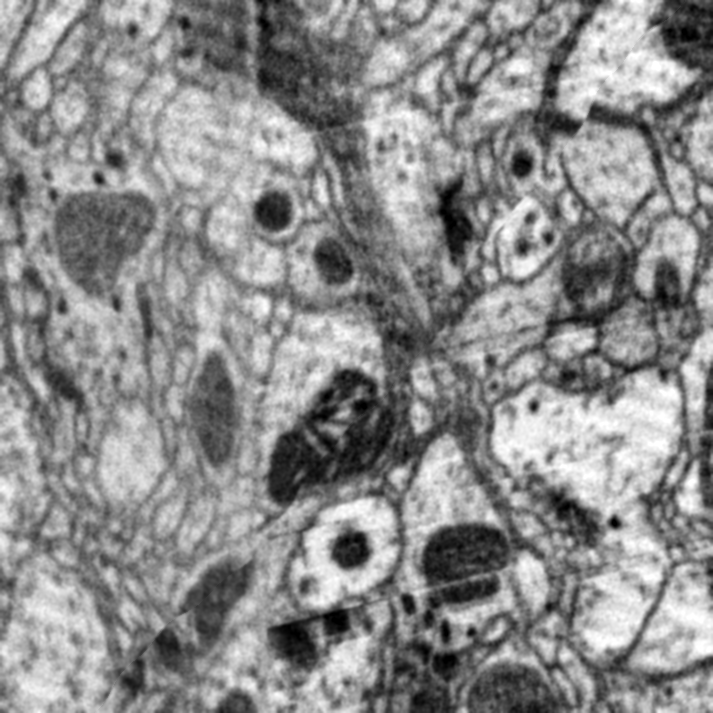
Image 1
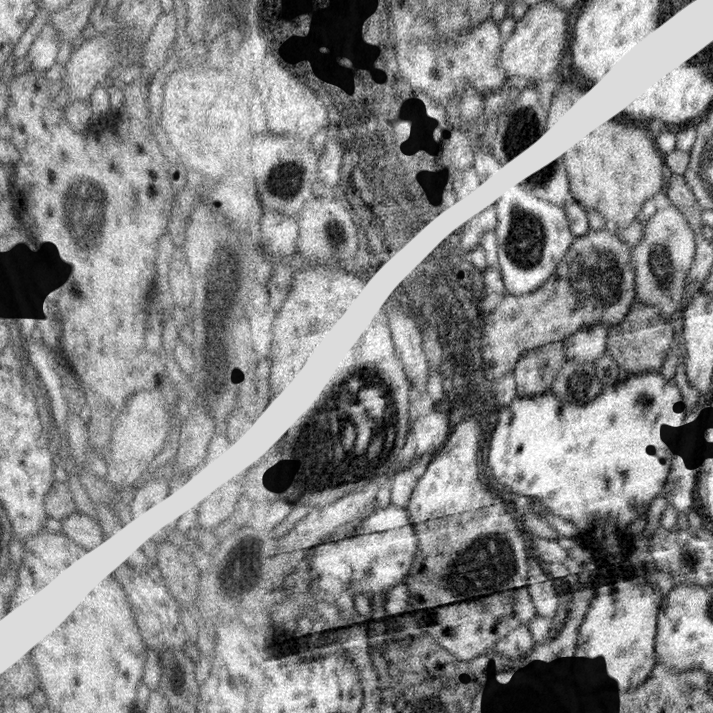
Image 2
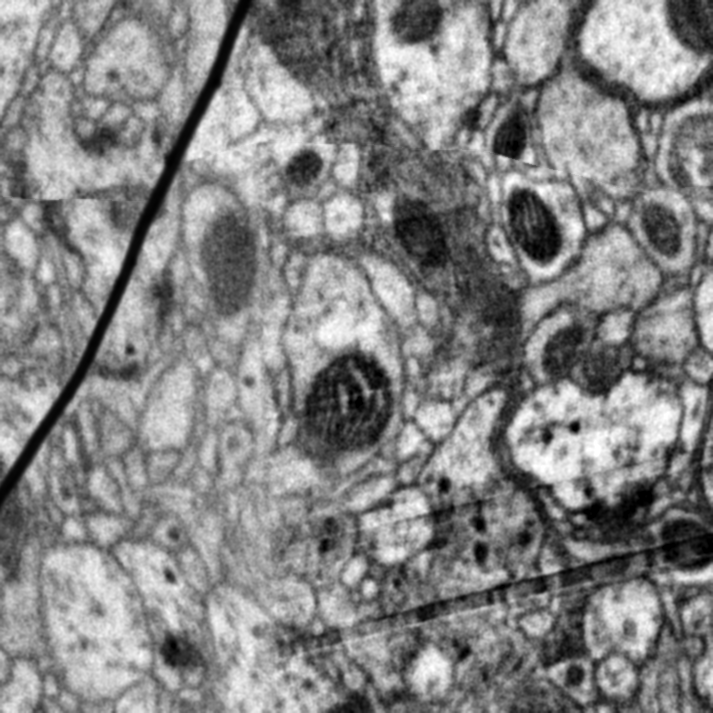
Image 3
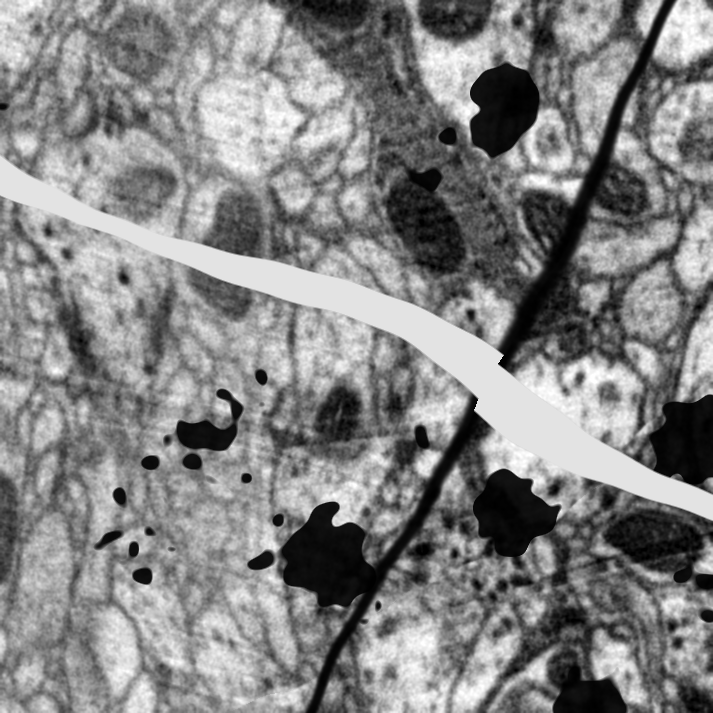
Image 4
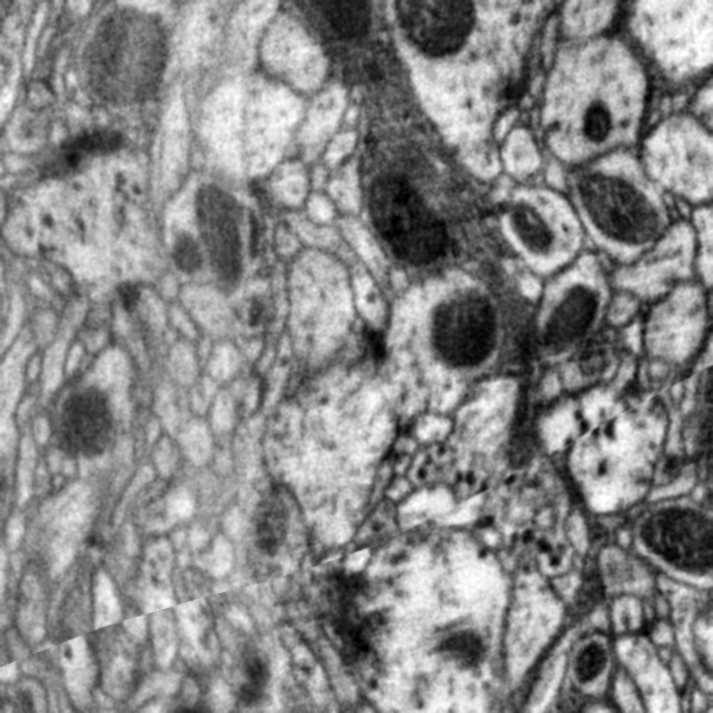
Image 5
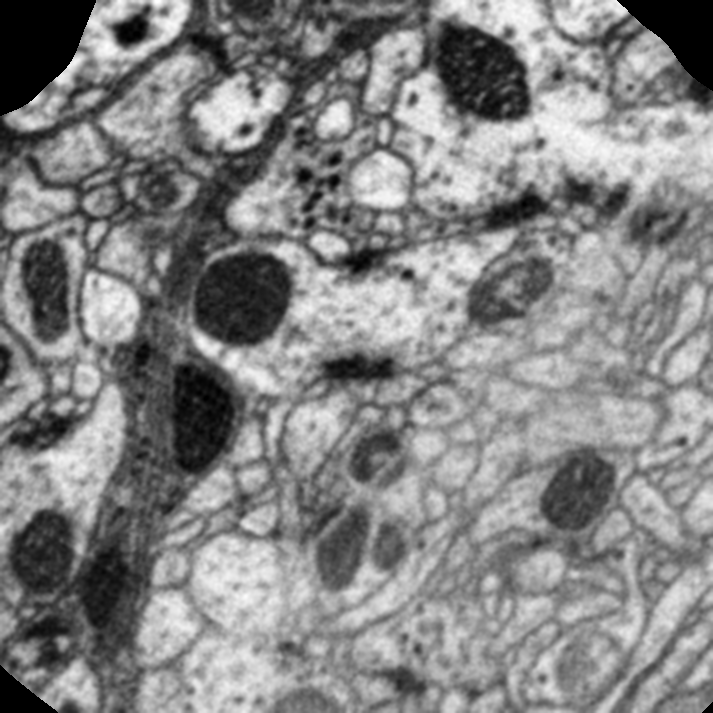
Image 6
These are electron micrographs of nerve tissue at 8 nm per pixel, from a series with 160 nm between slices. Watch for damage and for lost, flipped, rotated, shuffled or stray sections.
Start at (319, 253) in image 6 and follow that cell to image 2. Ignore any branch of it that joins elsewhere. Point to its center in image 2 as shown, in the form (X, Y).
(432, 432)

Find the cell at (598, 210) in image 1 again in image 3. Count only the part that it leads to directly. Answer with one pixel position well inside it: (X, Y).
(588, 134)

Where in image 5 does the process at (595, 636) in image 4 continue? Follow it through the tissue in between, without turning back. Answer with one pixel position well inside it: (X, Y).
(639, 655)

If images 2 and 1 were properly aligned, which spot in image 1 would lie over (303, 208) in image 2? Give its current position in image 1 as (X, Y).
(302, 225)

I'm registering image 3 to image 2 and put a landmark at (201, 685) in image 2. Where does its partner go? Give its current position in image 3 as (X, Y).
(207, 677)

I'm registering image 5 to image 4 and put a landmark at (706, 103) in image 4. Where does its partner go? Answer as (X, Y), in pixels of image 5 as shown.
(703, 131)

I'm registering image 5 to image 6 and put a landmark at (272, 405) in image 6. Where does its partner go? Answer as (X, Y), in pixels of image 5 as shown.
(371, 269)

